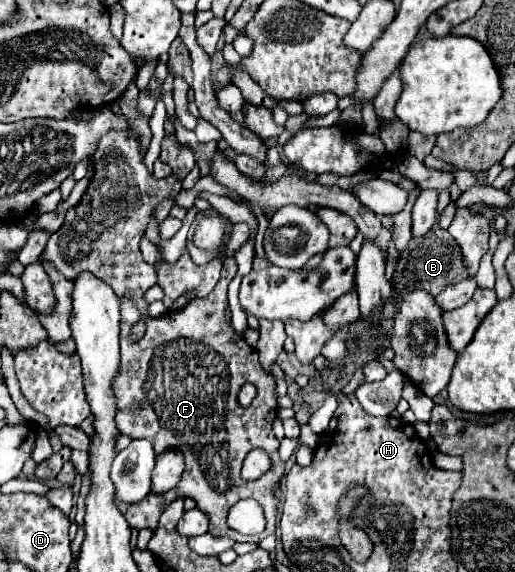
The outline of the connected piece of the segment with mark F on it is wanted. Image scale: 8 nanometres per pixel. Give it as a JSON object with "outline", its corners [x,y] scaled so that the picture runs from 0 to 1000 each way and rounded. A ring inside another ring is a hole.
{"outline":[[[443,448],[443,451],[435,455],[435,462],[431,462],[431,486],[427,486],[427,493],[419,497],[419,503],[416,503],[400,521],[381,521],[381,524],[373,524],[369,531],[361,531],[357,538],[350,538],[350,542],[330,542],[330,545],[315,549],[311,556],[291,556],[291,559],[283,559],[283,584],[280,584],[272,594],[264,594],[264,598],[252,591],[252,580],[256,580],[256,566],[264,566],[264,559],[272,559],[272,545],[264,545],[264,538],[256,538],[256,524],[237,524],[237,594],[233,594],[233,605],[237,605],[237,629],[233,629],[233,657],[225,657],[225,671],[221,671],[225,692],[237,692],[237,696],[229,696],[229,713],[233,713],[233,720],[225,724],[225,741],[229,741],[233,755],[237,755],[237,759],[249,759],[252,766],[283,766],[283,769],[291,769],[291,773],[299,776],[303,790],[350,787],[350,790],[357,794],[357,829],[353,829],[353,843],[346,843],[342,853],[334,853],[334,857],[322,860],[322,864],[291,864],[291,867],[283,867],[280,874],[272,874],[268,881],[252,881],[252,885],[249,885],[249,892],[245,892],[241,902],[245,902],[245,909],[249,909],[249,916],[252,916],[256,923],[264,923],[264,927],[276,927],[276,923],[303,927],[307,906],[311,906],[311,899],[318,895],[318,885],[322,885],[326,878],[334,878],[334,871],[350,871],[350,867],[361,871],[361,867],[369,867],[369,871],[381,874],[384,892],[392,892],[396,899],[404,899],[404,906],[408,906],[408,934],[416,934],[416,937],[443,937],[443,941],[450,941],[454,948],[501,948],[509,937],[532,934],[536,888],[540,888],[540,874],[532,871],[532,857],[536,857],[536,850],[544,846],[544,839],[548,839],[548,832],[551,832],[551,815],[555,815],[555,811],[544,804],[544,797],[540,797],[540,780],[544,780],[544,773],[540,773],[540,766],[536,766],[532,755],[528,755],[528,734],[536,731],[536,720],[540,720],[536,689],[532,689],[536,664],[532,664],[532,657],[520,657],[513,647],[505,647],[505,633],[501,633],[497,612],[474,598],[470,584],[458,584],[458,577],[450,573],[450,566],[439,563],[439,538],[443,538],[443,517],[439,517],[439,510],[443,510],[443,497],[447,497],[447,490],[454,486],[454,479],[458,479],[458,458],[454,458],[450,448]],[[474,668],[489,668],[489,671],[501,675],[501,692],[493,696],[489,710],[482,710],[482,713],[466,713],[466,706],[458,706],[458,685],[466,682],[466,675],[470,675]],[[493,783],[513,783],[513,787],[524,794],[524,801],[528,801],[528,822],[524,822],[520,829],[513,829],[505,839],[497,839],[497,843],[478,843],[478,850],[474,850],[474,839],[470,839],[470,832],[466,832],[466,815],[470,815],[478,794],[482,794],[485,787],[493,787]],[[466,871],[493,871],[493,874],[501,874],[501,878],[509,881],[513,902],[517,902],[517,927],[513,927],[509,937],[470,937],[466,930],[447,927],[447,923],[439,920],[443,888],[450,888],[450,885],[458,881],[458,874],[466,874]]]}

